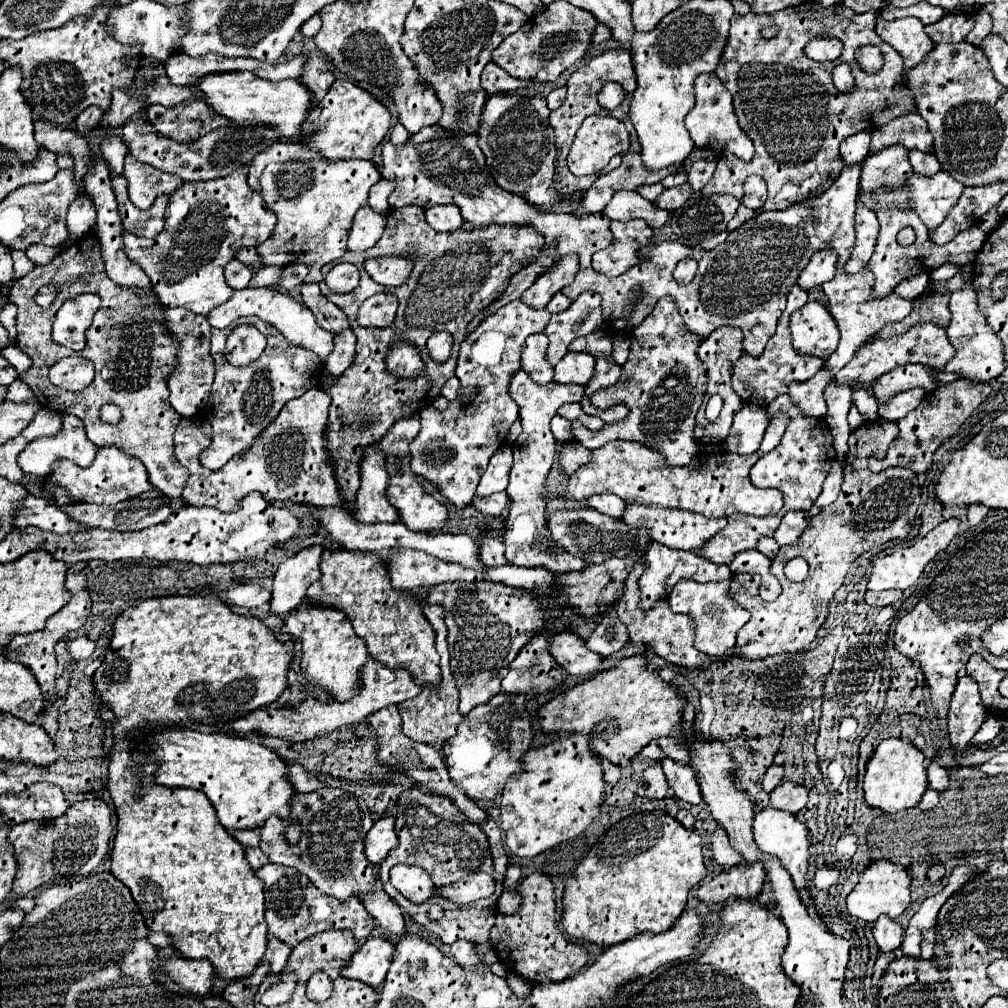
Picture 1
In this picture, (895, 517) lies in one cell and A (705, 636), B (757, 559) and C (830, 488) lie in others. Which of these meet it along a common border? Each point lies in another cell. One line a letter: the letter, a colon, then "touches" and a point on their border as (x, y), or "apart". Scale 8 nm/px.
A: touches (740, 606)
B: touches (739, 572)
C: touches (840, 488)

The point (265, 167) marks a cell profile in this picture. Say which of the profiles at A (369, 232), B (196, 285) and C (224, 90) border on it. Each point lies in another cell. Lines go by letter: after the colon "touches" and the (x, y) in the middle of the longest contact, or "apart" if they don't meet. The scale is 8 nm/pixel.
A: touches (351, 224)
B: touches (263, 204)
C: touches (290, 141)

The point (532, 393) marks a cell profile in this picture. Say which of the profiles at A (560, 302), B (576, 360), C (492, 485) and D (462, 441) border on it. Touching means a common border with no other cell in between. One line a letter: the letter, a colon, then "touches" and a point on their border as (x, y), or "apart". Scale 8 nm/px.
A: apart
B: touches (568, 383)
C: touches (510, 468)
D: touches (510, 395)

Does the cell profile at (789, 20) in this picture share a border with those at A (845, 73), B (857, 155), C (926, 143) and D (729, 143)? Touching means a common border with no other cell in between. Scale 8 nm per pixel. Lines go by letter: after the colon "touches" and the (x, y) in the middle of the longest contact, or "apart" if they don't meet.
A: touches (852, 74)
B: touches (845, 138)
C: touches (892, 119)
D: touches (736, 116)

